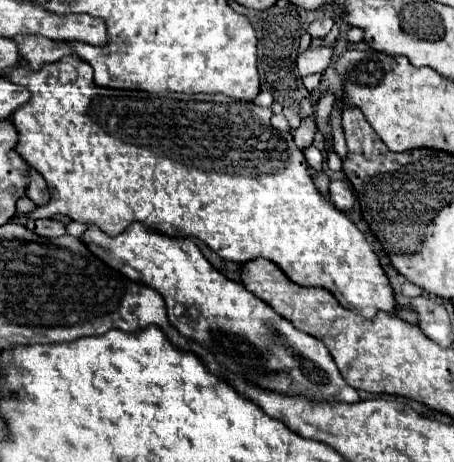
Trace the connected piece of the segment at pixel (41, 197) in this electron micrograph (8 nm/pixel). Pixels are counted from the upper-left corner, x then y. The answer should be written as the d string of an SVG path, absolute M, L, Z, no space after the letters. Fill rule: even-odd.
M30 171L30 185L28 185L28 191L26 195L40 207L40 205L46 205L50 201L50 193L48 193L48 187L46 187L46 181L44 177L38 173L38 171Z

